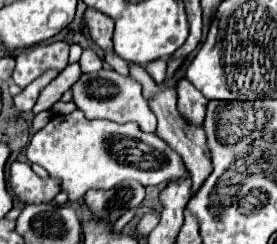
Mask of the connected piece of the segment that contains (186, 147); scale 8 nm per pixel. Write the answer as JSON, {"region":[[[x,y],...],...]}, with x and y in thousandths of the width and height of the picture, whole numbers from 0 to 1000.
{"region":[[[462,266],[469,275],[469,307],[513,348],[513,373],[520,373],[520,398],[534,406],[542,422],[542,447],[556,455],[556,471],[570,480],[570,529],[563,545],[621,602],[635,611],[635,627],[650,627],[650,643],[664,652],[664,668],[679,676],[679,701],[693,717],[693,791],[736,750],[736,734],[751,725],[751,709],[765,701],[765,676],[758,676],[758,627],[751,627],[751,594],[744,594],[744,553],[736,553],[736,529],[729,520],[700,520],[686,504],[671,504],[643,447],[635,447],[635,373],[621,357],[592,357],[578,340],[563,340],[534,291],[513,275],[513,266]]]}

